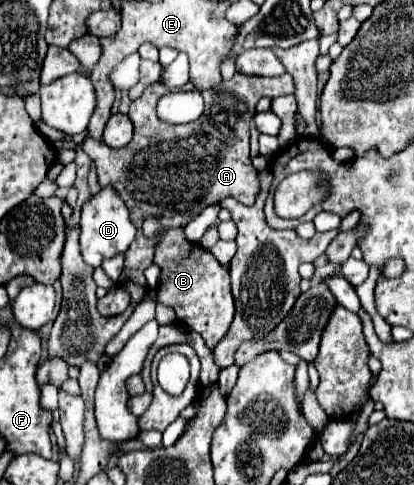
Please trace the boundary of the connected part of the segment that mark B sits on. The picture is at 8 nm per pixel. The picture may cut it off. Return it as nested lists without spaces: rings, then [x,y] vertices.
[[[170,229],[160,235],[154,263],[162,267],[158,283],[158,301],[174,309],[176,317],[202,335],[208,349],[214,349],[226,335],[234,317],[234,299],[230,291],[230,275],[214,255],[196,243],[184,239],[182,229]]]

